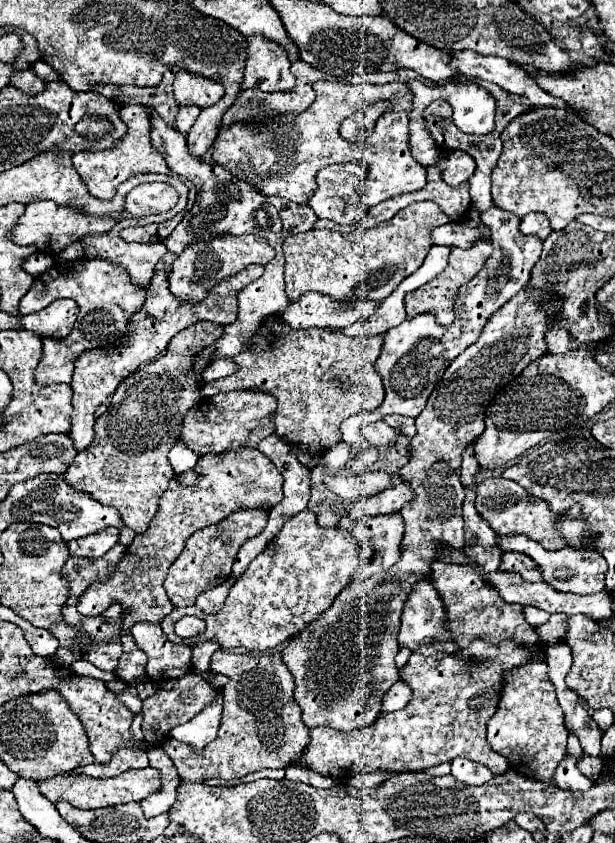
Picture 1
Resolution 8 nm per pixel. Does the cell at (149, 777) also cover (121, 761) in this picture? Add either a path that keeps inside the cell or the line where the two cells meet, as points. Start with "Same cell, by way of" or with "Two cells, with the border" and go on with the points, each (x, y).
Two cells, with the border (70, 773), (71, 775), (106, 779), (119, 776), (128, 770), (147, 768), (149, 765)

